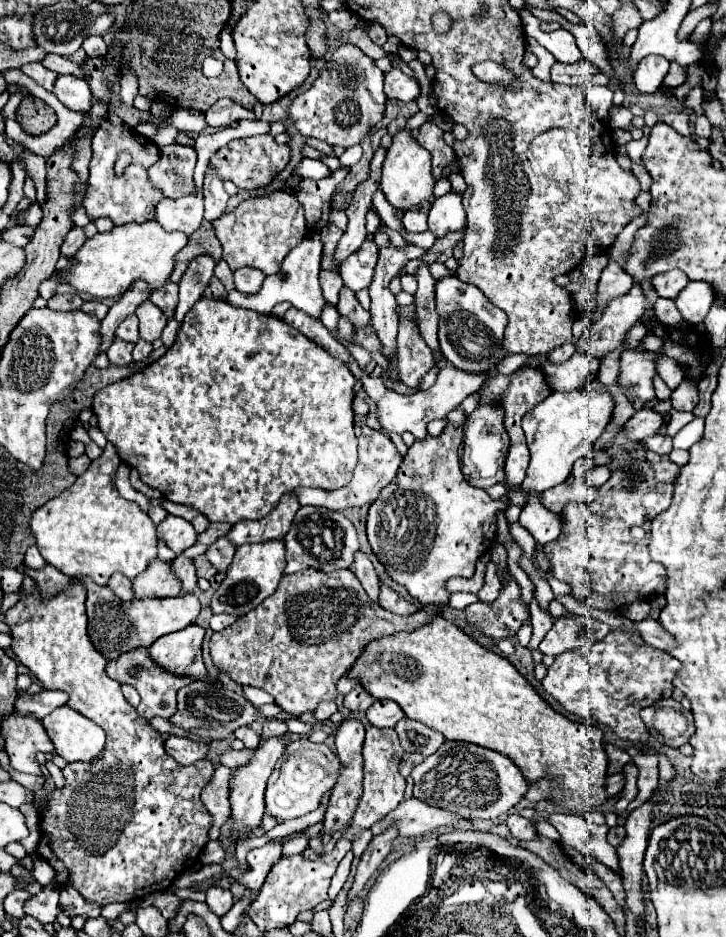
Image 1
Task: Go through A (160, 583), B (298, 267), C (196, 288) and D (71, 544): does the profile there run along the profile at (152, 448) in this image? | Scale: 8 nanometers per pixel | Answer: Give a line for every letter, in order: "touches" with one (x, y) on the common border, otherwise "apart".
A: apart
B: touches (246, 308)
C: touches (190, 309)
D: touches (116, 450)

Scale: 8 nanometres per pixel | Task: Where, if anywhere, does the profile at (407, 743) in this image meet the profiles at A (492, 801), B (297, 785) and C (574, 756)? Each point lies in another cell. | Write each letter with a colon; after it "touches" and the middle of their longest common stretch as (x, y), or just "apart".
A: touches (436, 749)
B: apart
C: touches (427, 726)

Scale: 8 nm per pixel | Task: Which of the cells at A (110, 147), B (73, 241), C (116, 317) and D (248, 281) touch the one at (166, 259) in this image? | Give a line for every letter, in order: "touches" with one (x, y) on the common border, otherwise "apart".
A: touches (135, 222)
B: touches (78, 249)
C: touches (134, 285)
D: apart

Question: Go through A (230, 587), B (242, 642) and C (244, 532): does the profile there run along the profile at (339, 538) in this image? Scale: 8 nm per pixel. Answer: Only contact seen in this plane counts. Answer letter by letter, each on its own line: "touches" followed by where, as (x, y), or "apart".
A: touches (285, 555)
B: touches (318, 569)
C: touches (292, 522)

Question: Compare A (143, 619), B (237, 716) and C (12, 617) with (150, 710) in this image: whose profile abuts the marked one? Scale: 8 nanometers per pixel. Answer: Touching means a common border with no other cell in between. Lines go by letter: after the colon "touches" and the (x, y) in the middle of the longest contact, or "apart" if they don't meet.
A: touches (128, 651)
B: touches (178, 691)
C: touches (109, 676)

